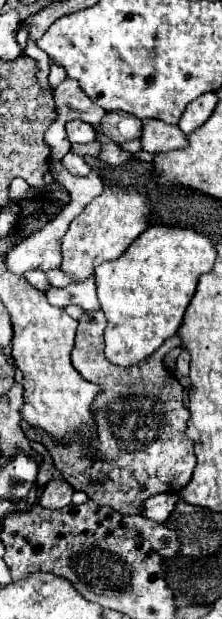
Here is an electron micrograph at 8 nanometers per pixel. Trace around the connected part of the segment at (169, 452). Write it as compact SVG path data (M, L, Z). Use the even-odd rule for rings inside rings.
M100 310L84 312L84 316L78 320L76 344L72 350L74 368L86 380L102 388L92 404L100 432L96 452L102 456L102 460L88 460L82 444L56 444L50 436L36 428L30 428L26 436L42 442L50 450L52 460L62 472L64 480L76 490L86 492L90 500L98 502L100 506L110 506L120 514L140 514L140 502L144 498L184 488L196 466L194 442L186 436L190 412L182 400L184 388L170 372L166 372L162 364L164 356L172 348L182 346L182 338L178 334L172 336L158 348L158 352L134 366L116 366L104 356L104 326L106 318Z

